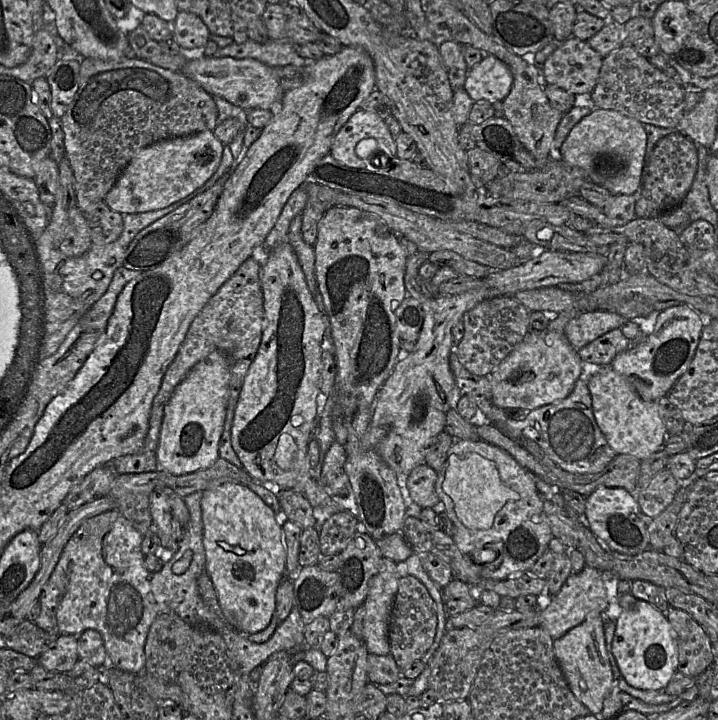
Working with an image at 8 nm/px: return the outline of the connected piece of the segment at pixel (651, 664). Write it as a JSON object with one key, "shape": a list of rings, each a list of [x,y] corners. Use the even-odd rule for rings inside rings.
{"shape":[[[631,593],[621,596],[622,608],[617,619],[612,653],[624,680],[641,690],[662,690],[677,671],[678,650],[671,625],[662,612]]]}

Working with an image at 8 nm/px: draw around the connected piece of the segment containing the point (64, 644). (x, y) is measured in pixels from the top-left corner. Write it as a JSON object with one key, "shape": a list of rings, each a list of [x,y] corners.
{"shape":[[[60,635],[37,657],[39,665],[53,672],[68,672],[78,660],[78,637],[73,635]]]}

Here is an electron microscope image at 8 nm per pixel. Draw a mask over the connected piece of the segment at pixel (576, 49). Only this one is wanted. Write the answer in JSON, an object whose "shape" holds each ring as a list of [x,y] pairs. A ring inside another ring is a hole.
{"shape":[[[570,36],[540,68],[542,82],[555,85],[574,96],[591,96],[603,58],[586,41]]]}

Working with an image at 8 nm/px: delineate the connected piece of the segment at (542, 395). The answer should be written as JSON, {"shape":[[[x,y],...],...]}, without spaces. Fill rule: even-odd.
{"shape":[[[528,333],[525,339],[490,374],[493,403],[503,409],[533,410],[566,398],[584,371],[584,362],[565,333]]]}

